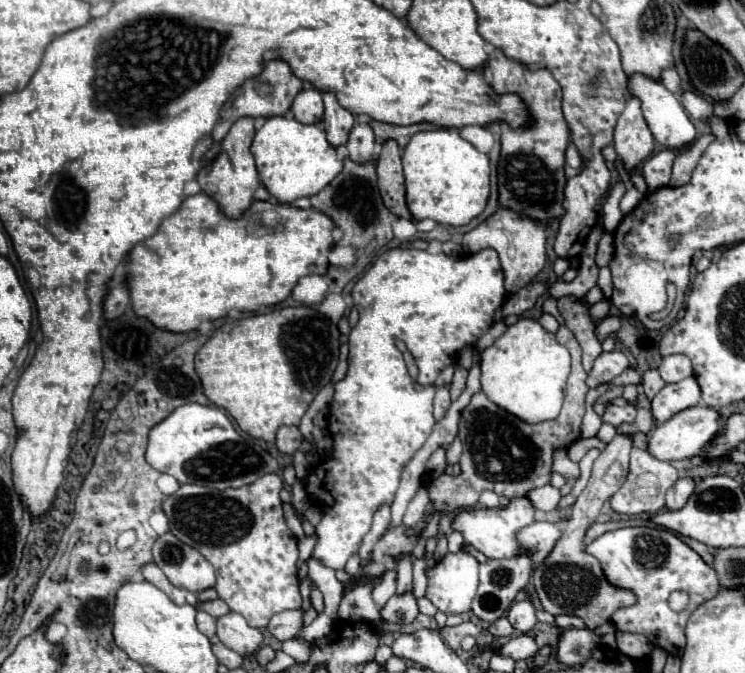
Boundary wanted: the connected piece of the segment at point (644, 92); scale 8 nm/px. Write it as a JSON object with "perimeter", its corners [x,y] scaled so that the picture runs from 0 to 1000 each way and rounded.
{"perimeter":[[[847,111],[844,114],[844,135],[847,135],[847,141],[855,141],[860,147],[866,180],[871,183],[871,192],[874,192],[877,204],[893,221],[914,221],[914,218],[933,210],[933,204],[936,204],[933,186],[928,183],[917,156],[906,147],[906,141],[893,132],[893,126],[877,123],[877,117],[866,117],[866,111]]]}

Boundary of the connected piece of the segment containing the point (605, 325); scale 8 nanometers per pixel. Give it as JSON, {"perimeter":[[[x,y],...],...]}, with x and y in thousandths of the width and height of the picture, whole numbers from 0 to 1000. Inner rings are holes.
{"perimeter":[[[815,471],[815,474],[809,474],[804,483],[801,483],[801,501],[804,501],[804,507],[809,507],[817,495],[826,495],[828,489],[831,489],[831,483],[834,483],[834,477],[831,477],[831,471]]]}

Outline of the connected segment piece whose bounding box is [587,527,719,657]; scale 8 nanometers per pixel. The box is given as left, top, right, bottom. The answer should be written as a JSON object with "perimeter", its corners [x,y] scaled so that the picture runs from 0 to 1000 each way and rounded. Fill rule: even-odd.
{"perimeter":[[[839,783],[826,786],[793,810],[788,819],[799,825],[807,840],[812,842],[812,854],[817,866],[828,866],[828,872],[847,875],[855,884],[855,896],[850,902],[828,905],[820,923],[828,929],[831,938],[860,941],[877,958],[890,961],[901,973],[914,973],[919,964],[919,926],[925,914],[952,887],[962,884],[965,860],[954,840],[949,840],[941,825],[936,825],[925,810],[917,807],[903,789],[890,783]],[[901,878],[922,878],[925,899],[919,908],[901,908],[895,899],[895,887]]]}

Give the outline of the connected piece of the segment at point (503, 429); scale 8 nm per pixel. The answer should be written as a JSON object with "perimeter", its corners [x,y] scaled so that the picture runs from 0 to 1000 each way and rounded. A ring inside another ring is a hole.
{"perimeter":[[[745,444],[729,447],[729,462],[748,471],[753,489],[748,495],[748,507],[764,519],[769,542],[766,557],[761,563],[761,587],[756,608],[748,623],[729,626],[721,632],[707,632],[689,620],[686,614],[670,608],[662,596],[654,593],[651,584],[638,584],[632,599],[619,614],[619,652],[621,652],[621,676],[619,676],[619,703],[613,709],[603,709],[600,703],[581,712],[576,738],[581,750],[581,762],[608,762],[613,756],[635,753],[643,744],[643,736],[651,727],[664,730],[667,736],[694,738],[707,736],[713,727],[734,721],[740,712],[740,685],[742,670],[748,664],[764,664],[769,655],[780,649],[780,623],[785,617],[785,584],[788,584],[788,554],[780,545],[780,516],[772,498],[758,486]]]}

